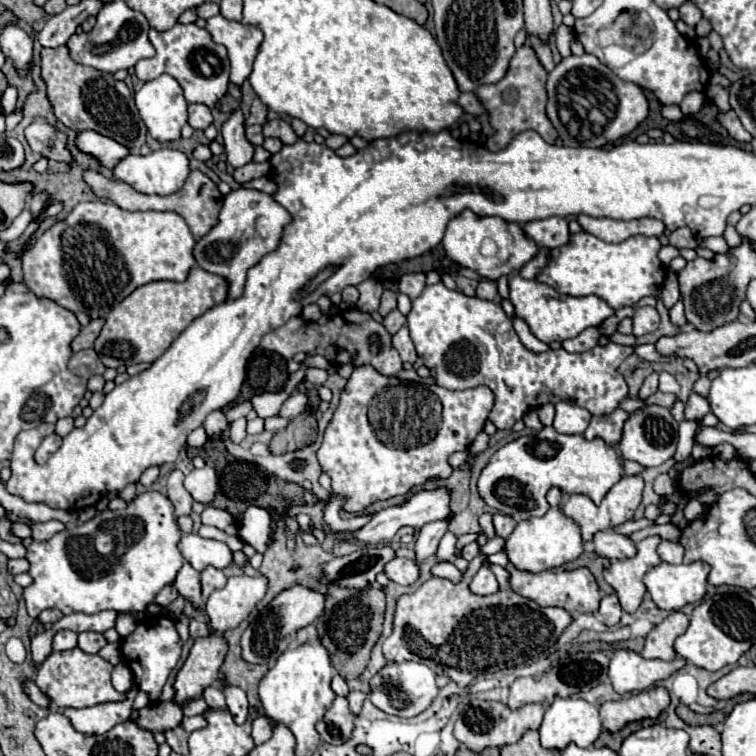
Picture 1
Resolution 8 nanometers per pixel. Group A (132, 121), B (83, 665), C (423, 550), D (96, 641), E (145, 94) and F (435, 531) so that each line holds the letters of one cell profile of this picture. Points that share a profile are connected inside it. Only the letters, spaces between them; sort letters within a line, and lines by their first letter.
A
B
C F
D
E

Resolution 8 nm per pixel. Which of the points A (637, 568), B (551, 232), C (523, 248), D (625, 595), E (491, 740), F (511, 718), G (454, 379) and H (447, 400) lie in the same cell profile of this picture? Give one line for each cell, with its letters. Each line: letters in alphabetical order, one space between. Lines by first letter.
A D
B
C
E F
G
H

